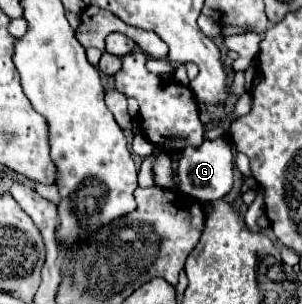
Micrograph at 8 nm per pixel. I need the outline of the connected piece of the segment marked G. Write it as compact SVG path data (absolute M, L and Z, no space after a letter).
M226 136L218 140L204 140L200 146L184 148L182 156L178 160L176 168L178 176L178 190L190 198L196 198L200 202L212 202L220 200L222 196L228 194L232 188L232 178L234 178L234 146Z

